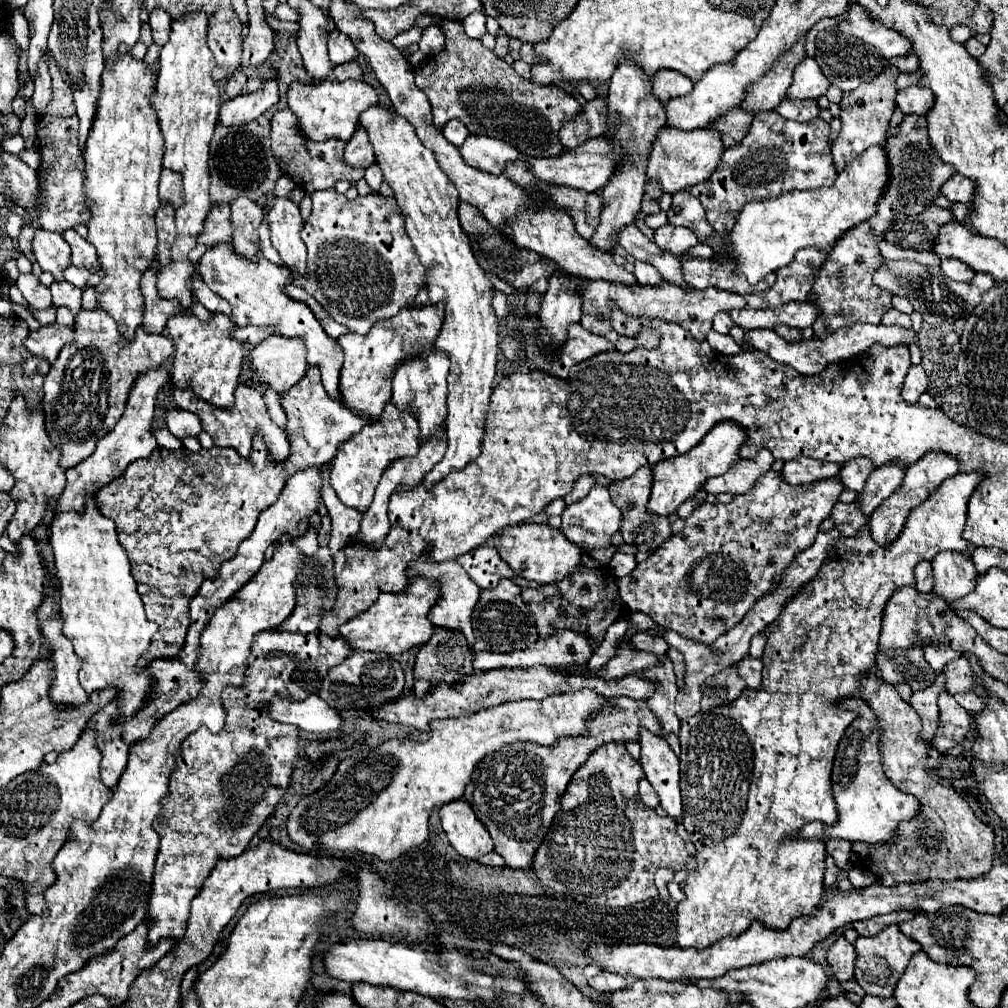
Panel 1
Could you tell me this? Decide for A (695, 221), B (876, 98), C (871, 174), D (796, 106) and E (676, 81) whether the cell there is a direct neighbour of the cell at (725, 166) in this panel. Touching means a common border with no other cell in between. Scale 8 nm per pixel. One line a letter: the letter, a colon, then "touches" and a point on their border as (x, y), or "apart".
A: touches (703, 208)
B: touches (832, 160)
C: touches (775, 197)
D: touches (793, 119)
E: apart

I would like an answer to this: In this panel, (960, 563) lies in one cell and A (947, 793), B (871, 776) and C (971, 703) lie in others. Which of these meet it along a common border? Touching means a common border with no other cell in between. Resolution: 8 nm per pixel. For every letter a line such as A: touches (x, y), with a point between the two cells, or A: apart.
A: apart
B: apart
C: apart

